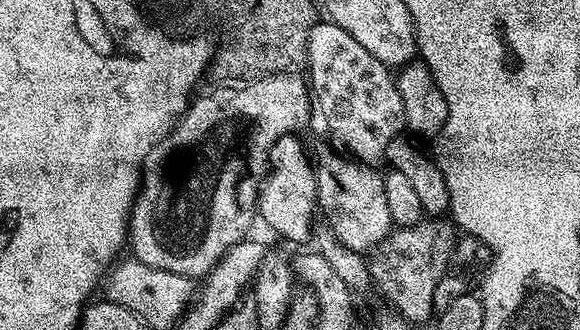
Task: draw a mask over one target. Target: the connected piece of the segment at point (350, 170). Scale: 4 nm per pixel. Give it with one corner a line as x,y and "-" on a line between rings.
337,150
315,156
317,170
317,207
325,215
324,223
333,237
347,250
360,254
372,253
391,231
391,213
387,210
385,177
376,167
350,158

